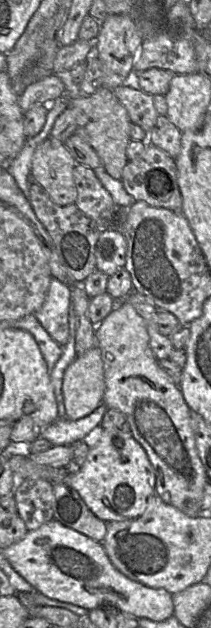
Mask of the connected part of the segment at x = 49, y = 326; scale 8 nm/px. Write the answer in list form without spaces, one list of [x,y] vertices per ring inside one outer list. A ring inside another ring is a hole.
[[[52,278],[45,301],[35,313],[43,328],[60,346],[65,345],[69,337],[68,308],[70,301],[70,288]]]

